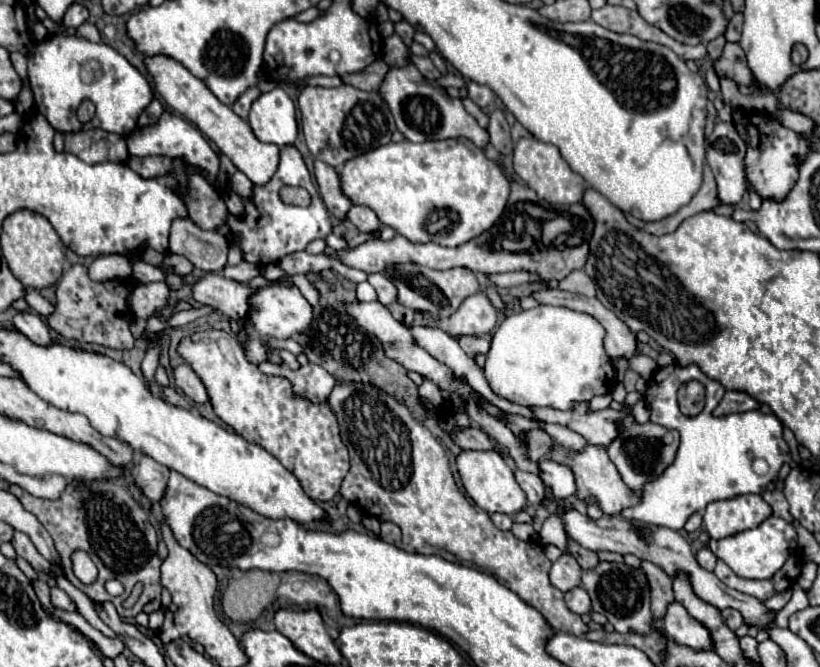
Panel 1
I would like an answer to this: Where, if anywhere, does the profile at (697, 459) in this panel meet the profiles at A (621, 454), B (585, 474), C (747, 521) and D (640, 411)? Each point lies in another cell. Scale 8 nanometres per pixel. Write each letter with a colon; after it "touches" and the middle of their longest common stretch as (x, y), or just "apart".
A: touches (673, 457)
B: touches (632, 504)
C: touches (730, 498)
D: touches (649, 409)

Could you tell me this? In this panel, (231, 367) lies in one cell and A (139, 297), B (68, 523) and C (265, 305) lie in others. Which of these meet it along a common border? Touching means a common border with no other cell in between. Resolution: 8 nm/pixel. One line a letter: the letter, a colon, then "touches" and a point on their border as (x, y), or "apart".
A: apart
B: apart
C: touches (248, 358)

